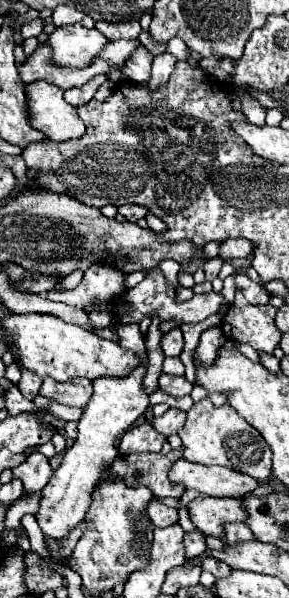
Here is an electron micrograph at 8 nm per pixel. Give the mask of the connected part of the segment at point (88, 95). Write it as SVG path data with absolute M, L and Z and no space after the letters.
M96 75L96 77L92 77L86 85L82 85L82 87L74 87L74 89L64 91L64 99L66 99L70 105L80 107L80 105L88 103L88 101L94 97L96 89L98 89L104 81L106 81L106 75Z

